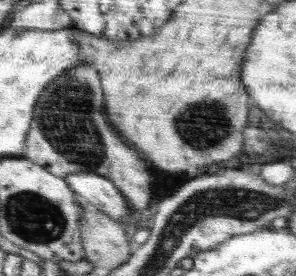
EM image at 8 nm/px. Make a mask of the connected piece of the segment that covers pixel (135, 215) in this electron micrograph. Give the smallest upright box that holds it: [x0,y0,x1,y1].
[23,62,150,234]

